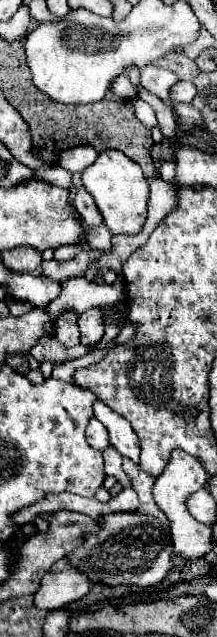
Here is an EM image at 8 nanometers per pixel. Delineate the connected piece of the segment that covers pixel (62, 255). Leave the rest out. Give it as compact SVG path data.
M81 244L62 246L54 251L54 258L58 262L68 261L73 259L75 255L82 249Z

